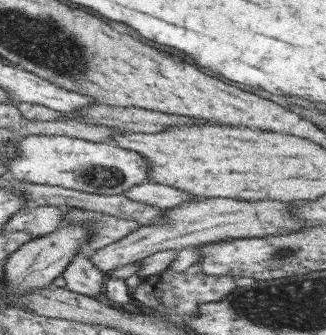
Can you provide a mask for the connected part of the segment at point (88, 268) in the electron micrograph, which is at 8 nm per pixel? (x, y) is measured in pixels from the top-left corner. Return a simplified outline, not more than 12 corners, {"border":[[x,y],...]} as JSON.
{"border":[[77,252],[61,273],[64,288],[97,296],[103,272]]}

